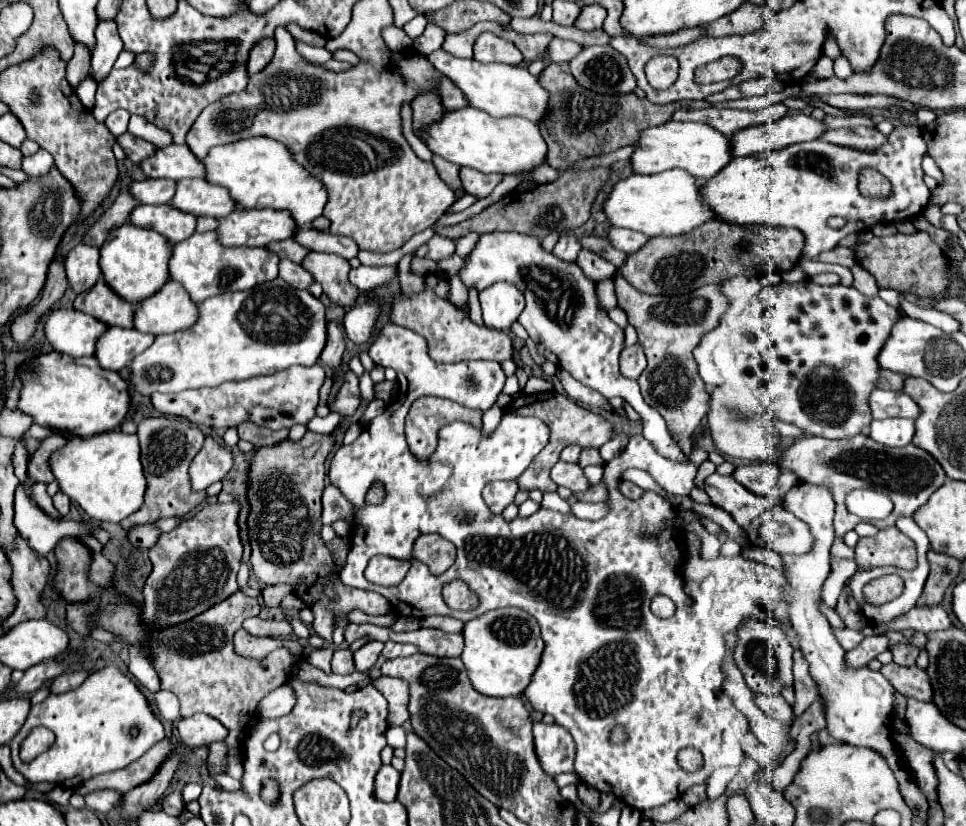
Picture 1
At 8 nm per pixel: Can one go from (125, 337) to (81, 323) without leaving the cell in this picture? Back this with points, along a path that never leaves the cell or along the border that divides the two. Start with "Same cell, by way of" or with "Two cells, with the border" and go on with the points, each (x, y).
Two cells, with the border (95, 357), (97, 341), (109, 327)

